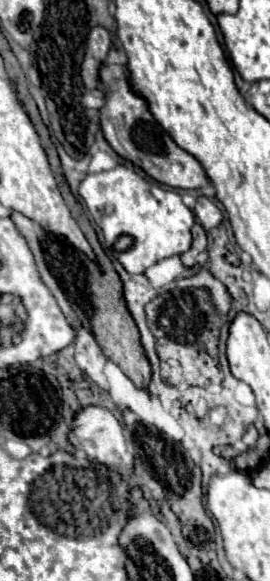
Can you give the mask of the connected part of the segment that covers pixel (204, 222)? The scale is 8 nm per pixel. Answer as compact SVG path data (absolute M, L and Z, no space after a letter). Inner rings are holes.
M200 195L200 197L196 199L194 213L198 215L200 225L202 225L206 231L210 231L210 229L218 227L218 225L220 225L220 221L222 221L222 211L218 209L218 205L216 205L216 203L212 203L210 199L206 199L204 195Z

